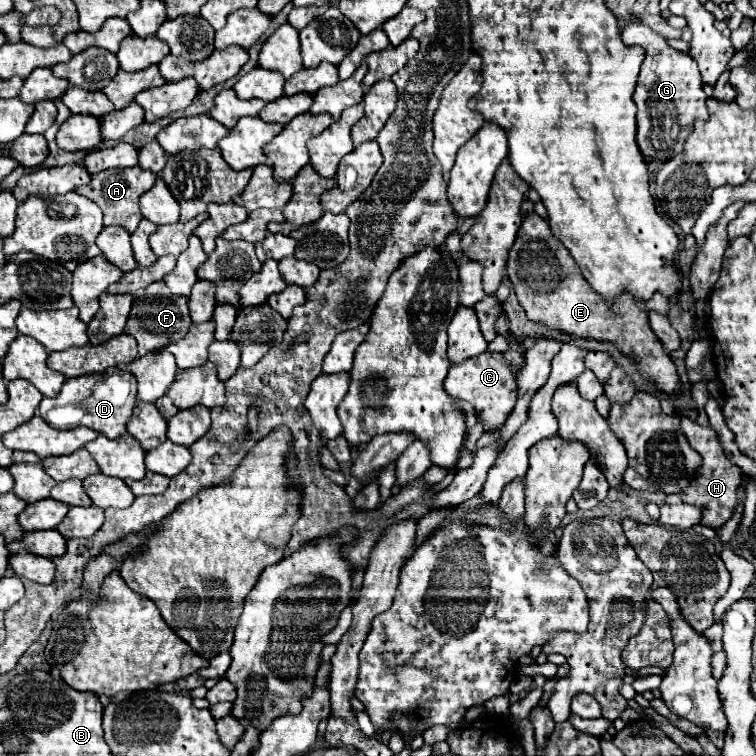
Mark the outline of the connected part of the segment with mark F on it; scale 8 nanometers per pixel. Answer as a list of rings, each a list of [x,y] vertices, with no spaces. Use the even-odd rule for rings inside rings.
[[[146,294],[144,298],[134,300],[132,314],[128,318],[124,332],[138,340],[138,354],[144,356],[152,350],[160,350],[160,348],[184,338],[190,324],[192,324],[192,320],[190,320],[186,298],[164,298],[164,296]]]

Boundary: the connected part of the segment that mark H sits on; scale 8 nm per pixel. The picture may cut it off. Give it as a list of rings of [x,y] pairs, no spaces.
[[[682,418],[680,422],[680,428],[690,444],[692,450],[696,450],[700,456],[702,456],[702,464],[700,468],[696,470],[696,476],[694,480],[690,482],[688,488],[682,490],[682,502],[686,504],[692,504],[692,506],[698,506],[702,510],[702,520],[700,524],[704,526],[710,526],[714,530],[718,530],[720,526],[724,526],[732,514],[734,514],[734,508],[738,504],[738,488],[742,484],[742,472],[738,466],[734,466],[722,452],[722,446],[718,442],[718,436],[712,428],[704,428],[700,426],[698,422],[690,420],[690,418]]]

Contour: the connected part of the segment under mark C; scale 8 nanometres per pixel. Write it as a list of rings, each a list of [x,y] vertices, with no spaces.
[[[484,352],[478,358],[470,358],[468,362],[454,364],[444,382],[444,390],[448,396],[468,400],[474,406],[476,418],[482,420],[484,424],[484,432],[494,432],[496,428],[500,428],[516,404],[514,374],[508,362],[504,362],[502,354]]]

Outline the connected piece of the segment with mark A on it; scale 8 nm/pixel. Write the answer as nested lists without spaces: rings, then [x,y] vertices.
[[[132,166],[132,168],[124,168],[124,170],[104,170],[100,174],[96,174],[90,184],[78,186],[74,192],[90,198],[92,202],[96,202],[100,206],[106,226],[118,224],[118,226],[124,226],[132,234],[142,220],[142,214],[138,208],[138,198],[146,190],[150,190],[154,182],[156,182],[156,174],[152,174],[150,170],[142,170],[140,166]]]

